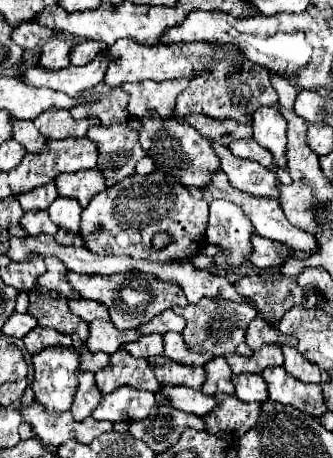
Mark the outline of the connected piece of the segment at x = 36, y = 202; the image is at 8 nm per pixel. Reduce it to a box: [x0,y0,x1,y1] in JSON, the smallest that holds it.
[16,183,58,211]

